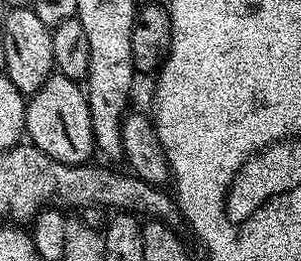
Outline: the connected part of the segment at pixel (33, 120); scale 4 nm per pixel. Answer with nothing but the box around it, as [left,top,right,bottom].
[25,72,95,166]

